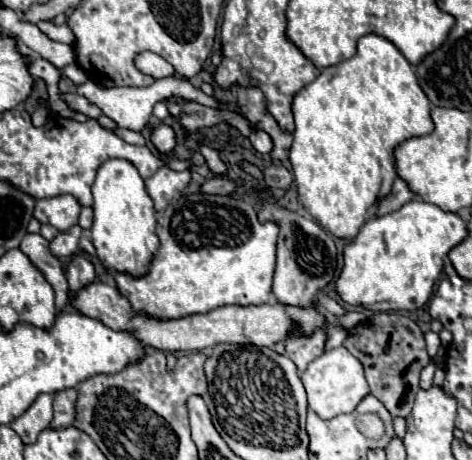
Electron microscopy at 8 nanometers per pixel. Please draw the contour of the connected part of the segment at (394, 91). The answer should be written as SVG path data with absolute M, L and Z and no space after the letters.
M361 37L357 53L351 59L323 69L323 73L293 99L295 131L289 161L297 183L299 203L331 235L339 239L353 239L359 227L377 215L381 191L387 195L393 187L393 179L397 175L393 155L395 149L411 137L433 131L435 125L429 111L429 99L419 87L413 67L401 55L401 51L385 37Z

